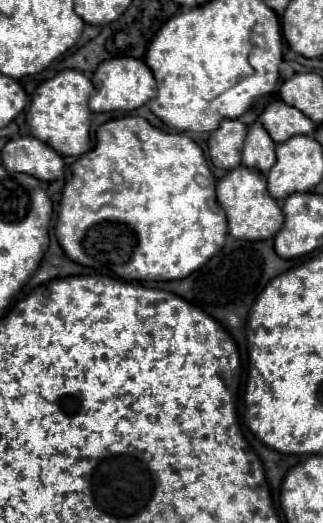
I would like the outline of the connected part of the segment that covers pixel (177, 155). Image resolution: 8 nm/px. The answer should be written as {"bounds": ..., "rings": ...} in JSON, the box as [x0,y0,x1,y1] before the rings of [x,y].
{"bounds":[56,116,228,282],"rings":[[[124,116],[124,118],[110,120],[96,130],[96,146],[72,164],[72,178],[66,182],[66,186],[62,190],[62,200],[60,200],[58,220],[56,220],[58,242],[70,260],[74,260],[82,266],[90,266],[90,268],[98,268],[98,270],[110,270],[128,282],[134,282],[134,280],[136,282],[140,282],[140,280],[150,280],[150,282],[182,280],[184,276],[190,276],[196,268],[204,266],[224,246],[224,240],[228,234],[228,224],[226,224],[224,210],[220,208],[220,204],[216,200],[214,186],[216,186],[216,180],[208,168],[208,162],[204,158],[202,148],[194,140],[190,140],[188,136],[162,132],[162,130],[150,126],[148,120],[144,120],[140,116]]]}

